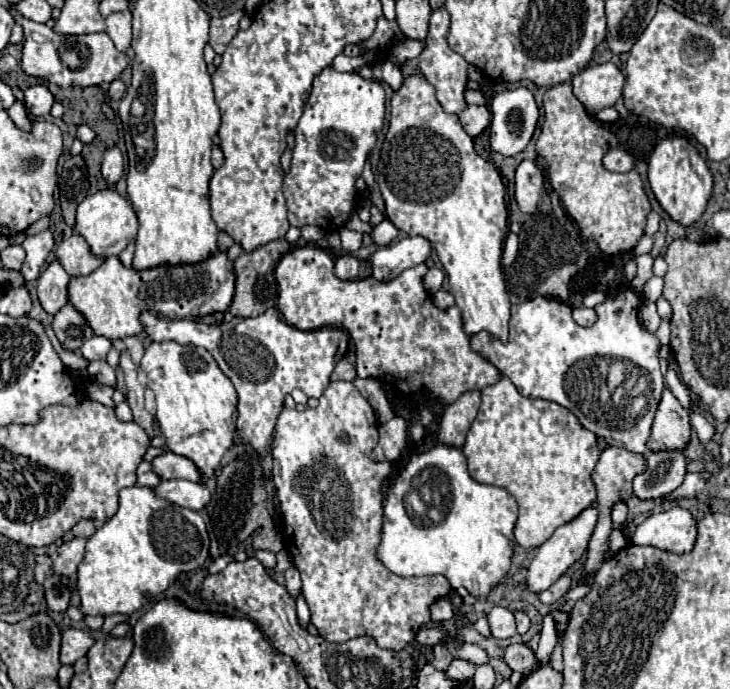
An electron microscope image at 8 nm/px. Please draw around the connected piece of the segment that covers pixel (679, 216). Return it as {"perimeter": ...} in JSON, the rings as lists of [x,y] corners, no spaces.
{"perimeter":[[[683,137],[663,139],[649,157],[649,185],[663,211],[683,227],[693,225],[705,211],[713,193],[713,179],[705,159]]]}

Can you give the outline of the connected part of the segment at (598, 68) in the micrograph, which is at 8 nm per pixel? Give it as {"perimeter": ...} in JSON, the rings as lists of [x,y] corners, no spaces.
{"perimeter":[[[601,63],[583,69],[573,77],[573,95],[589,113],[611,107],[623,93],[625,77],[615,63]]]}

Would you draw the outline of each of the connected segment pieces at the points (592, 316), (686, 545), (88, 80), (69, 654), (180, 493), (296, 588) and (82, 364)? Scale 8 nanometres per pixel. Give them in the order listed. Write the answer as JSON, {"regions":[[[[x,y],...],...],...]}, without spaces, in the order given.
{"regions":[[[[575,307],[575,309],[573,309],[573,319],[575,319],[575,323],[579,323],[581,327],[591,327],[591,325],[597,321],[597,313],[595,313],[595,309]]],[[[673,507],[669,511],[651,513],[633,533],[633,545],[651,545],[663,551],[683,555],[693,549],[697,539],[697,523],[687,509]]],[[[13,5],[9,13],[23,27],[25,43],[21,49],[21,67],[31,77],[41,77],[59,87],[89,87],[103,85],[119,79],[121,71],[127,67],[127,55],[117,51],[107,33],[91,35],[59,35],[55,29],[25,19]]],[[[67,629],[63,631],[63,643],[61,643],[61,665],[73,665],[77,659],[85,657],[89,647],[93,645],[93,637],[87,631],[79,629]]],[[[169,479],[159,483],[159,487],[153,487],[155,495],[159,499],[165,499],[169,503],[175,503],[179,507],[187,507],[193,511],[203,509],[211,501],[211,493],[205,489],[205,485],[185,481],[185,479]]],[[[295,567],[285,571],[285,587],[287,587],[287,591],[291,591],[293,599],[297,599],[297,595],[301,593],[301,579],[299,579],[299,571]]],[[[43,323],[43,327],[45,327],[45,331],[47,331],[47,335],[49,335],[51,343],[53,343],[53,347],[55,347],[55,350],[59,354],[66,368],[68,368],[69,370],[87,369],[89,361],[87,361],[82,356],[78,356],[74,352],[67,351],[66,349],[61,347],[61,343],[57,341],[57,337],[55,337],[55,333],[53,333],[53,329],[51,329],[51,325]]]]}

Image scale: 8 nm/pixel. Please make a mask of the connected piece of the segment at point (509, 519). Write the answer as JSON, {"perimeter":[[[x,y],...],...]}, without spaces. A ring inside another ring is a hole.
{"perimeter":[[[437,445],[421,455],[413,455],[403,467],[395,483],[391,485],[385,505],[383,505],[383,537],[379,545],[379,559],[383,565],[401,577],[421,577],[421,575],[445,575],[451,587],[467,587],[475,597],[487,597],[487,589],[493,587],[511,565],[511,555],[515,547],[513,525],[517,521],[517,503],[501,487],[483,485],[471,479],[467,471],[467,461],[461,449],[449,445]],[[411,489],[411,517],[407,511],[405,497]]]}

